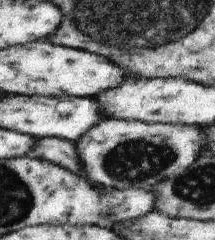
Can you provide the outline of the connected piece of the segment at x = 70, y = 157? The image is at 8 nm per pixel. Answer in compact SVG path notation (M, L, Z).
M56 136L36 138L36 144L32 146L29 156L46 162L50 161L52 164L61 166L64 170L70 170L70 172L78 174L80 178L88 180L86 172L82 172L82 164L76 154L76 148L68 140L56 138Z

